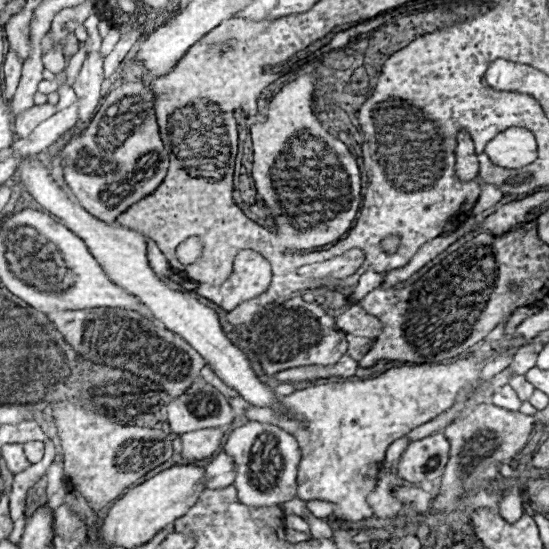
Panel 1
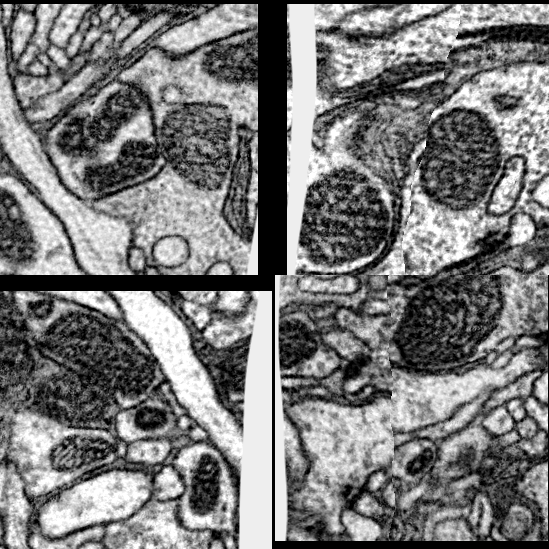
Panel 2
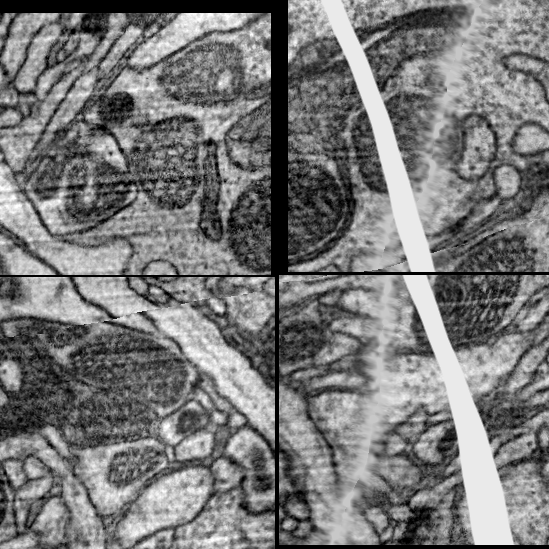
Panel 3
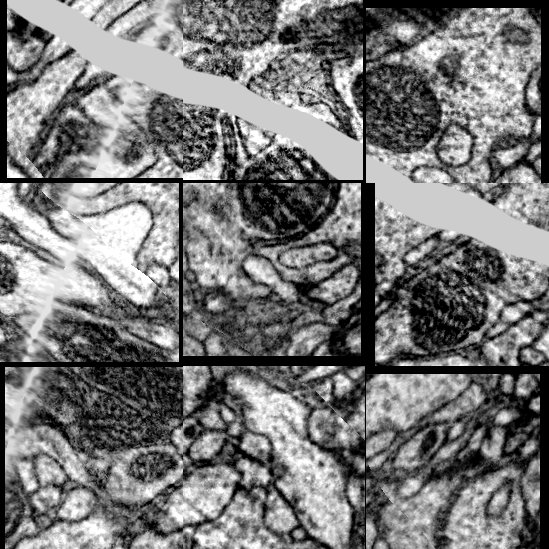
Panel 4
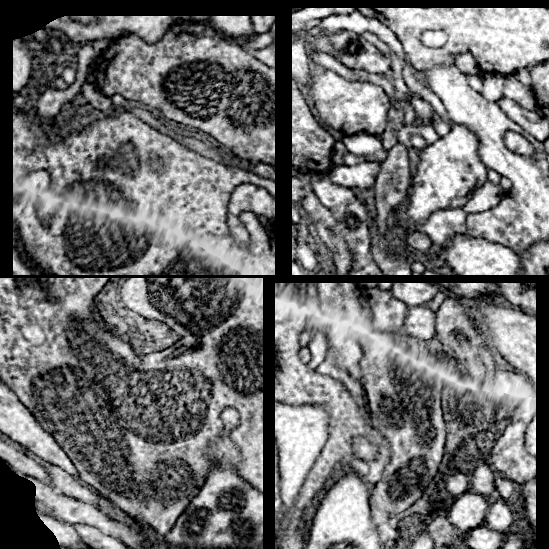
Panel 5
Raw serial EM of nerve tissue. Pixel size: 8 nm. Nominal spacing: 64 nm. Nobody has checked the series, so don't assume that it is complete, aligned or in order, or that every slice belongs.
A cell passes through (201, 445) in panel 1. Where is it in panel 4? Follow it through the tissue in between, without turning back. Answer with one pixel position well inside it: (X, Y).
(209, 445)

